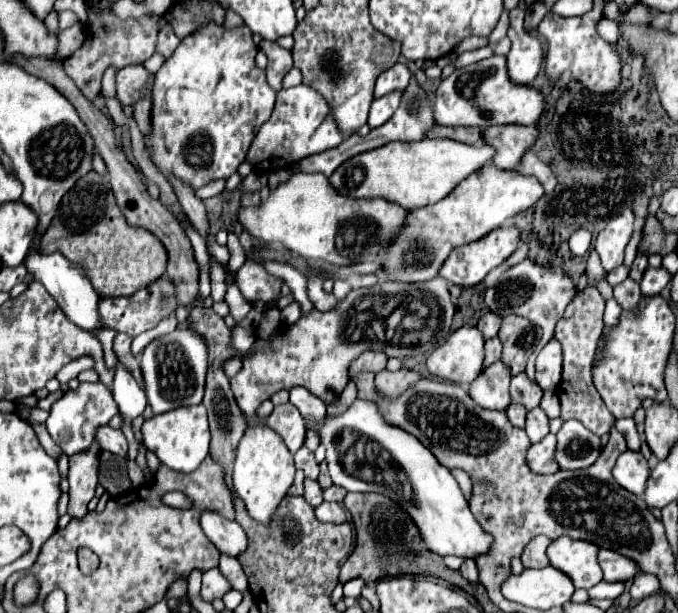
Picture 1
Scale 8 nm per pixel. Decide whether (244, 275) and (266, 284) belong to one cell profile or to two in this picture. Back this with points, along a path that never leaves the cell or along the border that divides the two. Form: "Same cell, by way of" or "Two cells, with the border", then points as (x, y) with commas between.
Same cell, by way of (255, 282)

